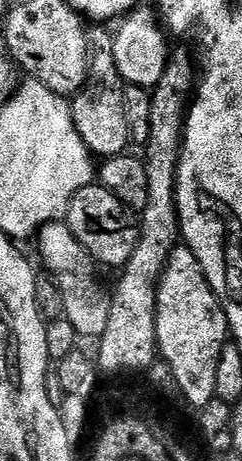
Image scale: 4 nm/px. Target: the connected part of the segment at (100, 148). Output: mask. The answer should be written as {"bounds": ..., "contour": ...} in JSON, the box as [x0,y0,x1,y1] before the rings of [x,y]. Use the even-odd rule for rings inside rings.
{"bounds":[70,32,131,158],"contour":[[[110,32],[94,34],[94,50],[91,58],[89,81],[91,86],[83,92],[76,93],[70,102],[73,123],[81,135],[81,139],[96,158],[122,157],[128,152],[127,144],[131,141],[131,121],[127,118],[127,101],[123,98],[124,82],[115,66],[115,56],[111,54],[110,46],[113,37]],[[95,84],[95,86],[93,86]],[[92,88],[92,89],[91,89]]]}

